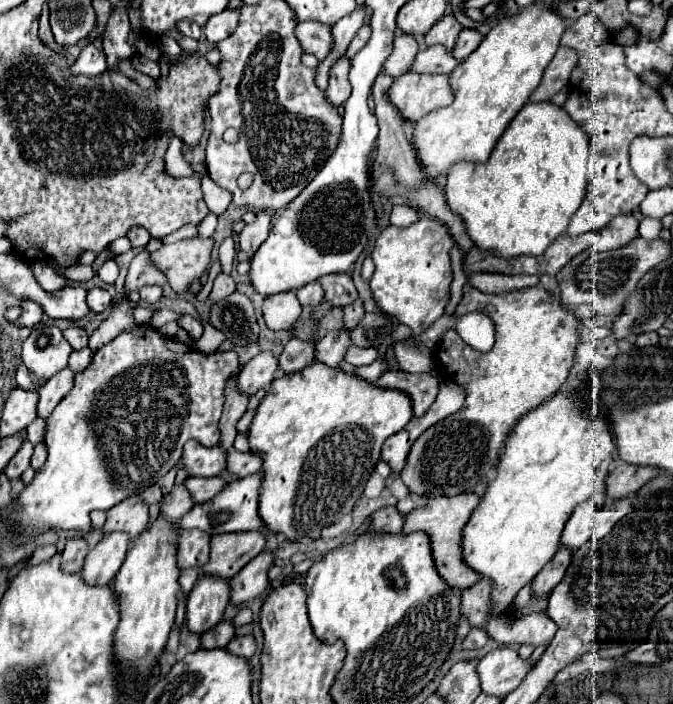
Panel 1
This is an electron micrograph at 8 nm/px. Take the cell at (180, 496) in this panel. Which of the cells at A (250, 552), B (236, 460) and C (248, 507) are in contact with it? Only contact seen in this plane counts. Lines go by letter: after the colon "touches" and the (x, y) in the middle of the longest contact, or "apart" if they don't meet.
A: apart
B: apart
C: touches (185, 514)

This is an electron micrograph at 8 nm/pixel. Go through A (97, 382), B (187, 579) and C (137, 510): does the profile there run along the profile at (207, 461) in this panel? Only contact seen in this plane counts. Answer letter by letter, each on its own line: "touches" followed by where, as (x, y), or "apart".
A: touches (198, 442)
B: apart
C: apart

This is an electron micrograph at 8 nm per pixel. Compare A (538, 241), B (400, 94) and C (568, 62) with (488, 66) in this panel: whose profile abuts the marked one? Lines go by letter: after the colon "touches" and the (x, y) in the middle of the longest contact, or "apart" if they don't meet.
A: touches (493, 146)
B: touches (443, 106)
C: touches (544, 71)

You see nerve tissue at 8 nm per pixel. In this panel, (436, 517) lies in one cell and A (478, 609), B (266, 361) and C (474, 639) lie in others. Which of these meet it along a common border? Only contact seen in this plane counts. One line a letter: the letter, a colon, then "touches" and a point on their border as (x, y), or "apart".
A: touches (473, 584)
B: apart
C: apart

